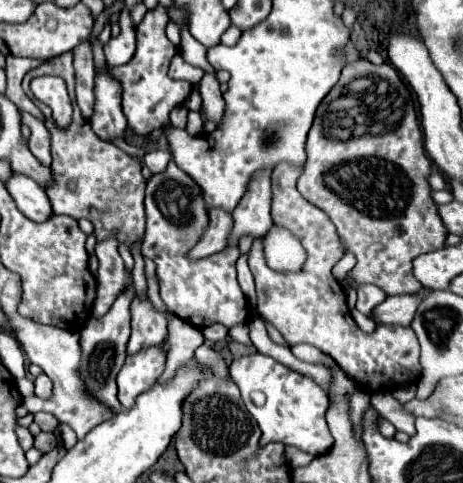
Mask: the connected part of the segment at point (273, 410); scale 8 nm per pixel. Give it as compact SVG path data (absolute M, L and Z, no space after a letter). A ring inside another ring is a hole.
M259 352L233 360L233 364L229 366L229 374L237 382L247 410L257 420L263 432L261 444L291 444L311 456L321 456L331 450L333 436L325 422L329 398L325 390L315 384L313 378L303 376L273 360L271 356Z

